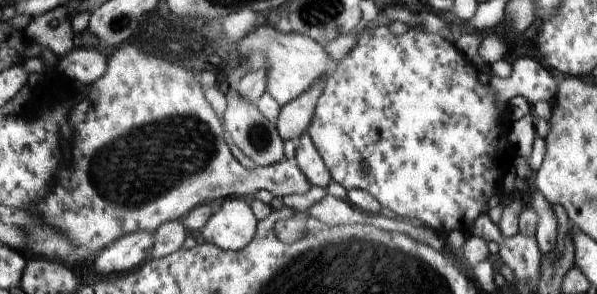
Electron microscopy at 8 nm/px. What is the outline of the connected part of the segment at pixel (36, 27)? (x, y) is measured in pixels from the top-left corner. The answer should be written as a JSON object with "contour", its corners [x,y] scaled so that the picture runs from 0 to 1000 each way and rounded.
{"contour":[[[79,54],[54,65],[52,85],[40,95],[40,122],[47,146],[64,146],[89,173],[95,194],[104,194],[124,160],[122,126],[127,116],[116,68],[99,75],[94,92],[82,88],[80,75]]]}

